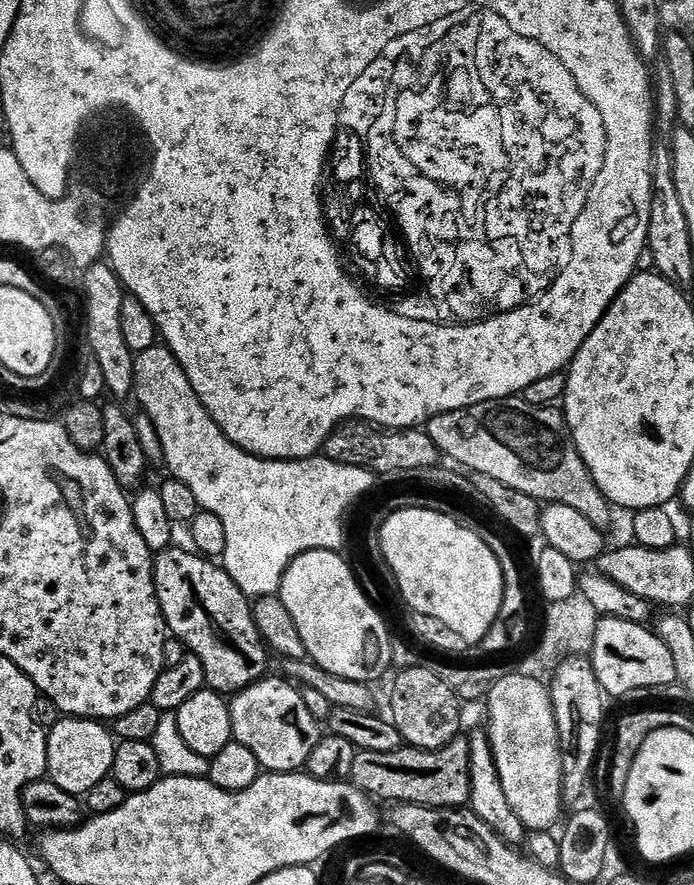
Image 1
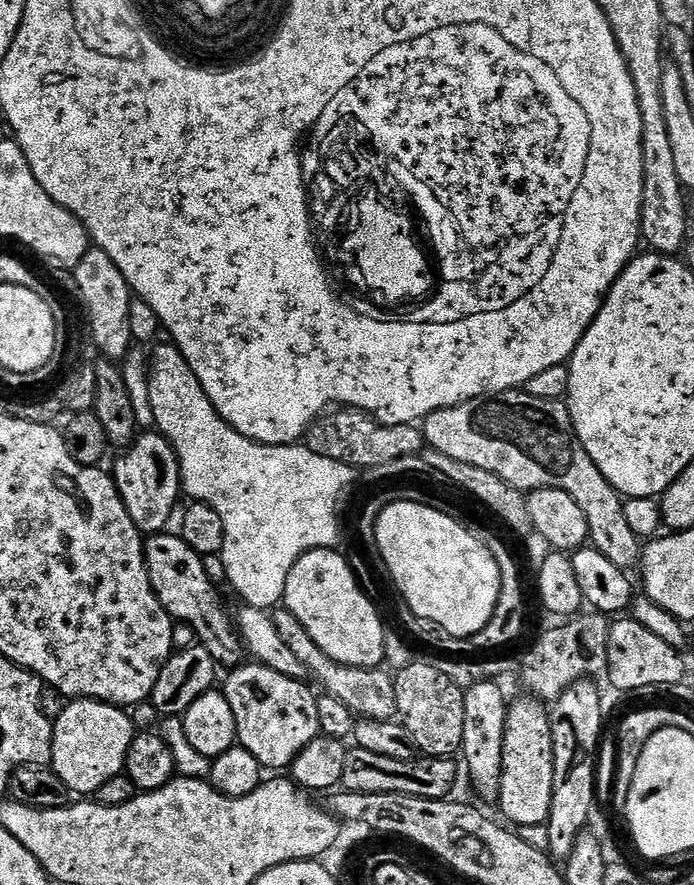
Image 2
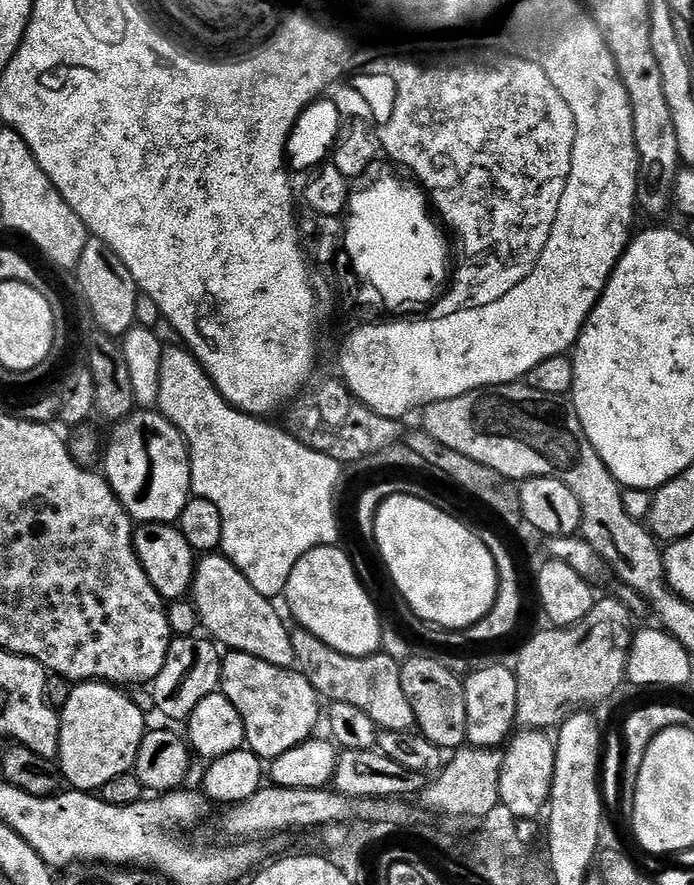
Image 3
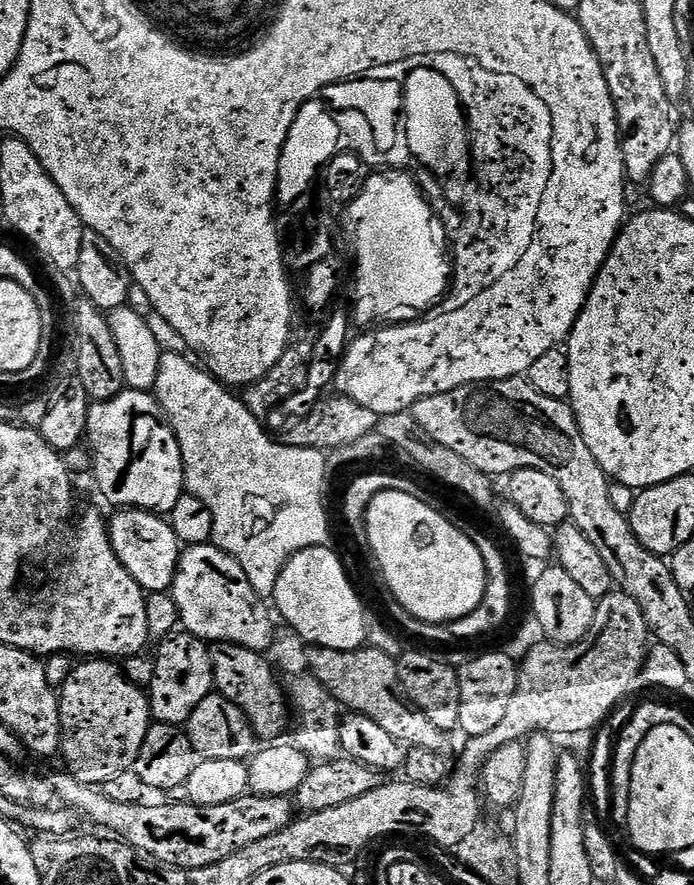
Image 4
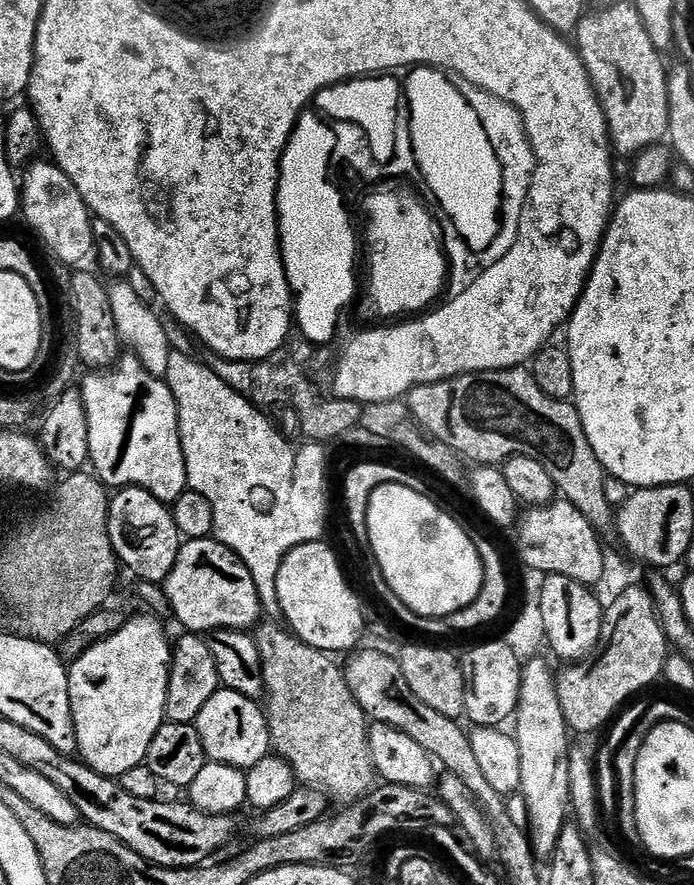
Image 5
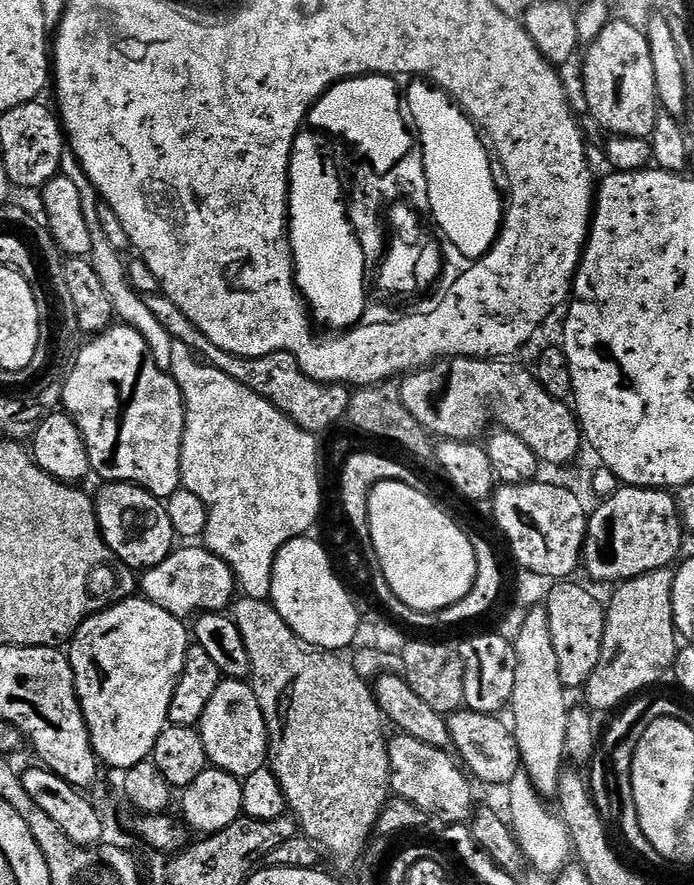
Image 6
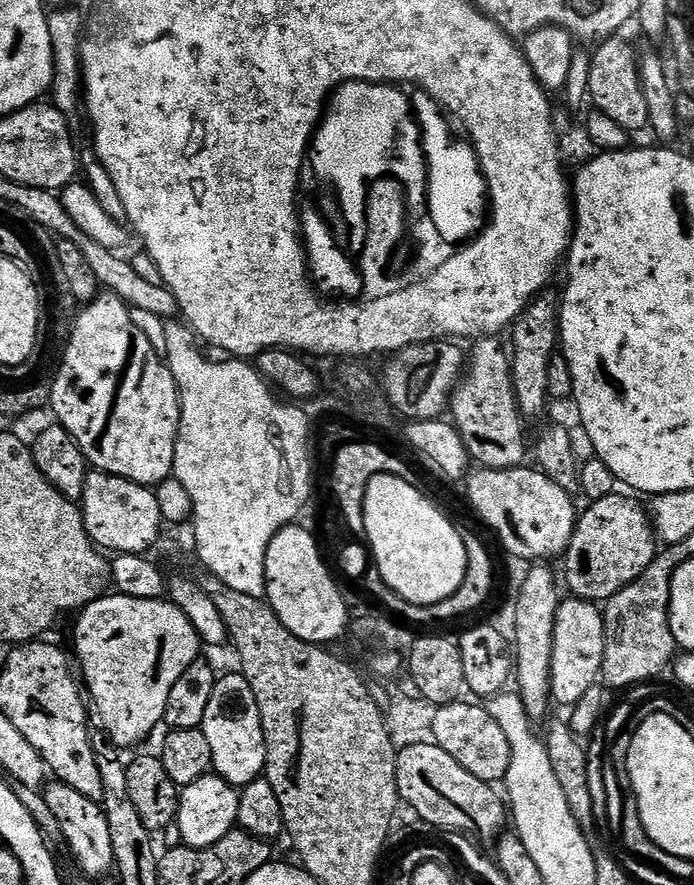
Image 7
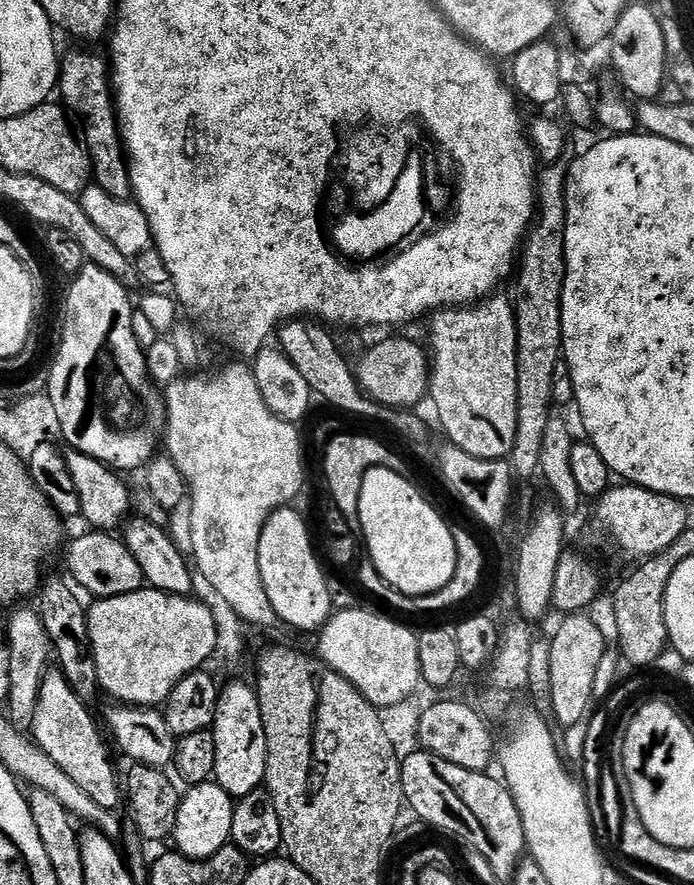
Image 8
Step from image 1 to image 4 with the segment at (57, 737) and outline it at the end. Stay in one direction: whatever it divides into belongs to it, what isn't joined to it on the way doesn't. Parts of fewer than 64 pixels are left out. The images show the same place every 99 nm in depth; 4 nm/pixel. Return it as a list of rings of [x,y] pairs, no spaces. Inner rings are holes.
[[[88,658],[68,676],[64,692],[59,693],[60,723],[62,725],[62,756],[68,759],[67,771],[84,784],[103,786],[114,774],[129,771],[135,765],[142,750],[144,739],[154,723],[150,696],[132,680],[124,677],[119,663],[108,658]]]

